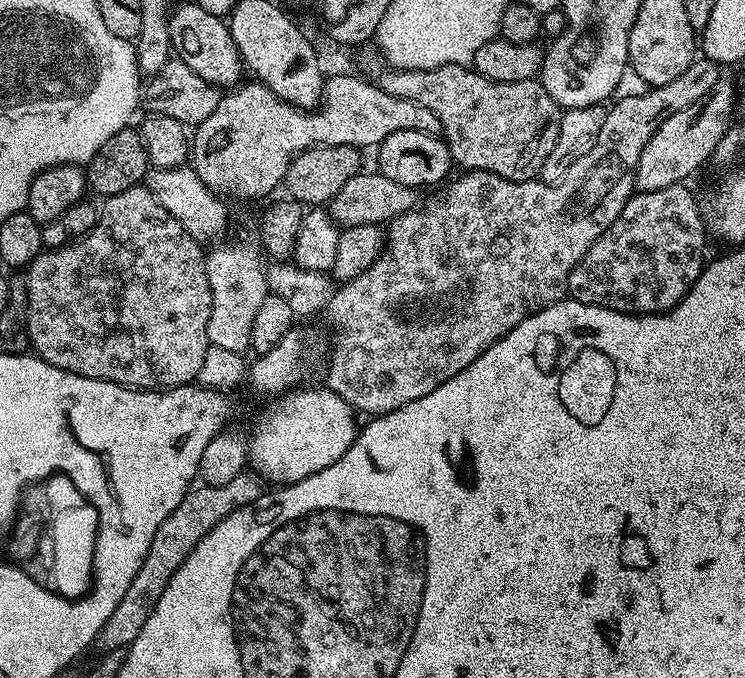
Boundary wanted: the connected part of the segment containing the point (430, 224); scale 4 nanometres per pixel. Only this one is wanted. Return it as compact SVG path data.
M697 58L692 61L690 66L686 66L686 70L682 70L682 74L678 74L678 78L674 78L674 82L670 82L666 86L649 87L644 90L648 92L640 92L637 96L622 97L623 95L621 95L611 105L613 108L609 107L605 111L602 130L598 133L598 142L594 146L594 150L590 150L590 154L582 154L582 158L578 158L578 162L574 162L574 166L570 166L570 170L566 170L566 174L557 184L545 184L539 178L507 180L498 174L468 170L460 174L464 176L458 177L456 181L453 179L447 185L449 188L444 200L432 200L425 208L423 206L411 208L406 214L391 221L386 228L384 252L376 259L374 266L370 266L370 270L358 274L358 278L341 283L333 291L328 303L326 317L328 316L333 330L336 331L336 345L333 348L331 345L330 359L326 364L328 389L342 397L357 413L369 412L367 415L372 418L385 416L388 412L406 406L406 402L414 402L414 398L422 398L426 394L438 390L438 386L442 386L442 382L454 378L462 370L466 370L466 366L470 366L470 362L474 362L474 358L478 358L491 344L501 340L511 328L518 326L518 322L522 322L527 316L531 316L533 312L541 308L565 299L568 279L574 266L578 266L578 262L586 254L586 250L590 250L593 242L620 217L626 202L634 195L636 167L640 164L642 150L646 146L646 142L650 142L654 130L658 130L658 126L663 120L670 118L670 114L678 114L678 110L686 110L686 106L694 106L694 102L698 102L698 98L708 94L721 78L721 65L712 60Z

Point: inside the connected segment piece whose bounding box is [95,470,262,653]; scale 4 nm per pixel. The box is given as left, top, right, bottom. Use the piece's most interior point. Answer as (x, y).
(201, 508)

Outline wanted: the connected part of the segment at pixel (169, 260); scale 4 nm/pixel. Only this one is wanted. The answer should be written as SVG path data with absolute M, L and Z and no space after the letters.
M137 186L130 190L122 190L122 194L114 194L103 201L100 208L100 218L89 230L87 236L64 245L63 248L41 251L39 256L27 265L28 278L28 343L31 351L40 359L50 362L67 372L78 374L82 378L105 380L115 384L123 384L125 388L141 390L159 390L161 388L177 388L180 384L193 383L202 370L202 362L206 362L206 354L210 347L208 342L208 327L210 326L210 282L206 274L205 249L190 234L184 232L184 227L150 194L146 186Z

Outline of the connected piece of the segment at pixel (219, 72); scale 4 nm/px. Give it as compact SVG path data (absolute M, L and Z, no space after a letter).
M188 2L171 9L168 25L175 55L186 62L186 66L190 66L198 78L206 78L206 82L221 90L231 90L241 83L240 75L246 72L244 62L240 59L232 32L221 17L209 14L194 2Z

